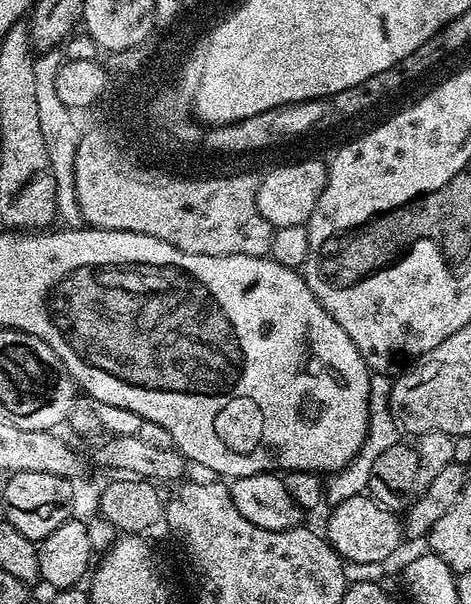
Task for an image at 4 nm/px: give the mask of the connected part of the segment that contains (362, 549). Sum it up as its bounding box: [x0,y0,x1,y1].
[328,495,402,563]

